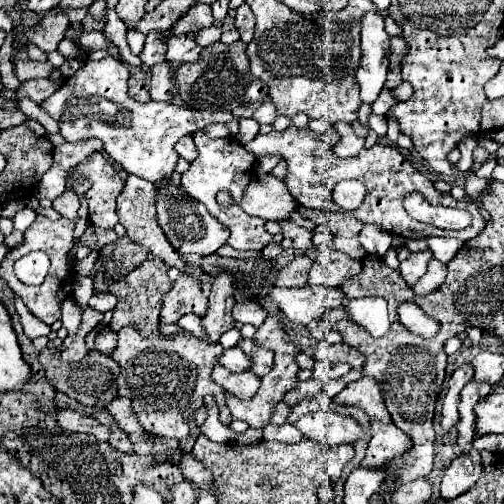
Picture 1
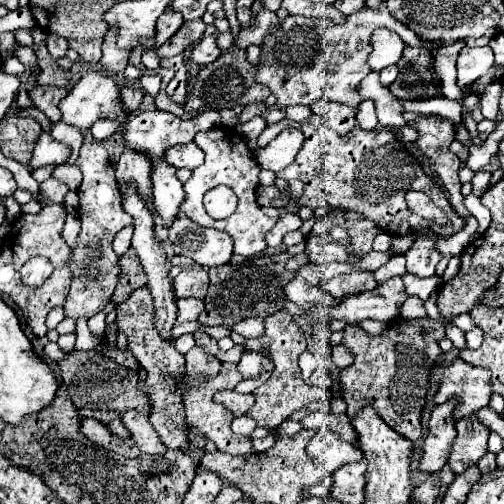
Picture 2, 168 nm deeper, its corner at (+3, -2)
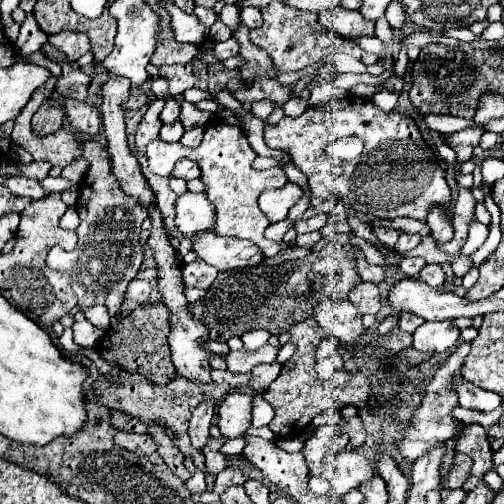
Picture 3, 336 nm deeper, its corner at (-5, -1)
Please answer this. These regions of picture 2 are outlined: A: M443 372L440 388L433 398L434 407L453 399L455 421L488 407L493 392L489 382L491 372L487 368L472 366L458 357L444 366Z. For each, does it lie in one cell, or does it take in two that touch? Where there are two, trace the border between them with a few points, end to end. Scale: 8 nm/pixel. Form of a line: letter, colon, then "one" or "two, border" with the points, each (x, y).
A: one

